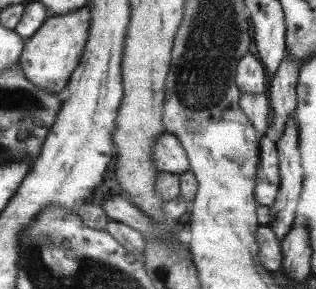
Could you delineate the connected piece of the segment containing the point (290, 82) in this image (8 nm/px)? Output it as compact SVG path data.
M286 52L284 60L279 69L276 70L273 80L271 80L272 87L269 88L267 96L273 110L272 127L277 130L277 136L280 138L285 133L291 112L295 112L297 108L296 89L299 72L298 63L289 52Z

